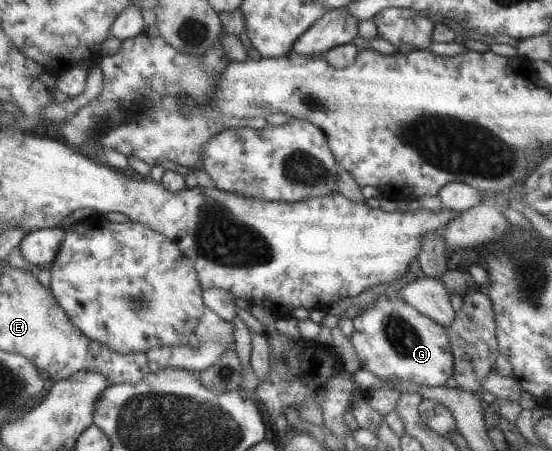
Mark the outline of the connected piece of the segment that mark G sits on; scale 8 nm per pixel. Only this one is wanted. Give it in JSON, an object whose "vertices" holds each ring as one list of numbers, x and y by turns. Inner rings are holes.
{"vertices":[[387,291,375,303,352,311,354,325,350,341,360,358,360,366,381,380,389,377,425,386,445,386,453,374,453,353,445,327,407,304,397,292]]}

